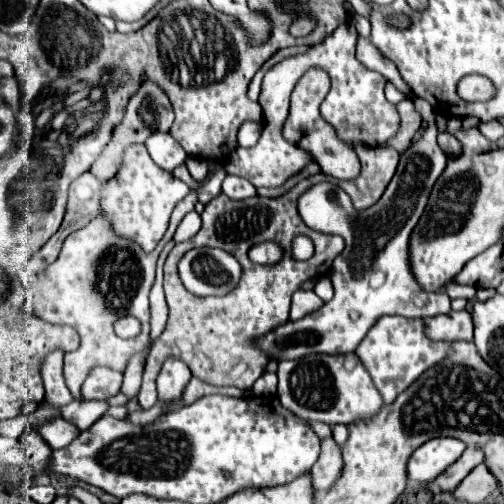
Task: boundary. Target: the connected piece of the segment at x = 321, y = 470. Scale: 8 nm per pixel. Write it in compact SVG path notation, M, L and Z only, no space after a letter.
M326 438L322 440L322 454L312 470L314 488L318 492L326 492L340 478L340 472L342 472L342 450L334 442L334 438Z

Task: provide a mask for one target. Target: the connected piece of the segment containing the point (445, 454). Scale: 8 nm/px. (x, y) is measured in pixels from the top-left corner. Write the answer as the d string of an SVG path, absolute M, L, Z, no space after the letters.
M432 438L422 444L408 462L408 478L428 484L462 456L466 444L456 438Z

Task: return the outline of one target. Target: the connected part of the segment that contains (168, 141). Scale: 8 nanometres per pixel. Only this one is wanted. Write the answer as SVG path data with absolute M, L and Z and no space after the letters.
M156 132L156 134L152 134L146 140L146 148L148 148L152 160L160 168L164 168L168 172L172 172L176 166L184 164L184 160L186 160L184 148L168 132Z

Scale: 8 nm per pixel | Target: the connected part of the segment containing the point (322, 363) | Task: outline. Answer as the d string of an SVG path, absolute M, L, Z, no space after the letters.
M354 352L348 354L312 354L298 360L278 364L278 398L284 408L306 420L320 420L326 424L350 424L358 418L374 416L382 402L368 370Z

